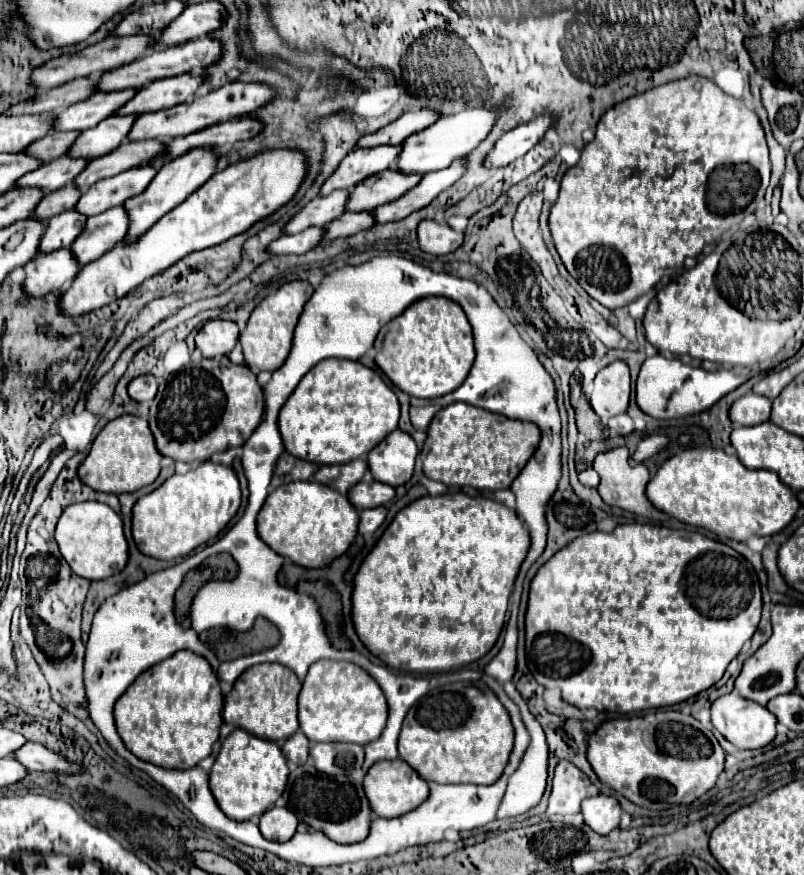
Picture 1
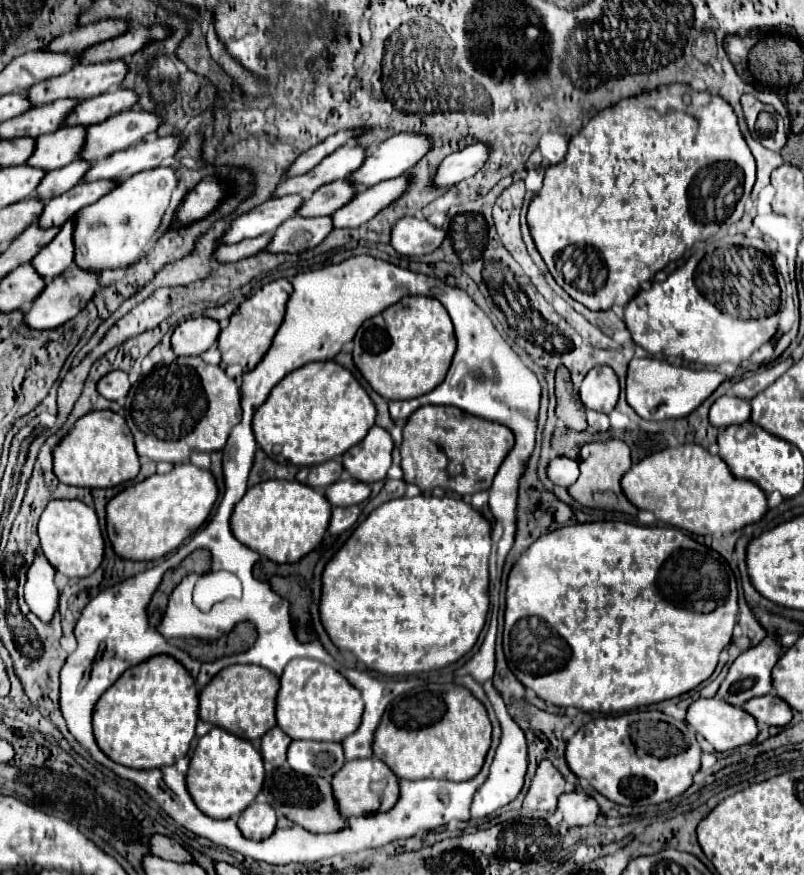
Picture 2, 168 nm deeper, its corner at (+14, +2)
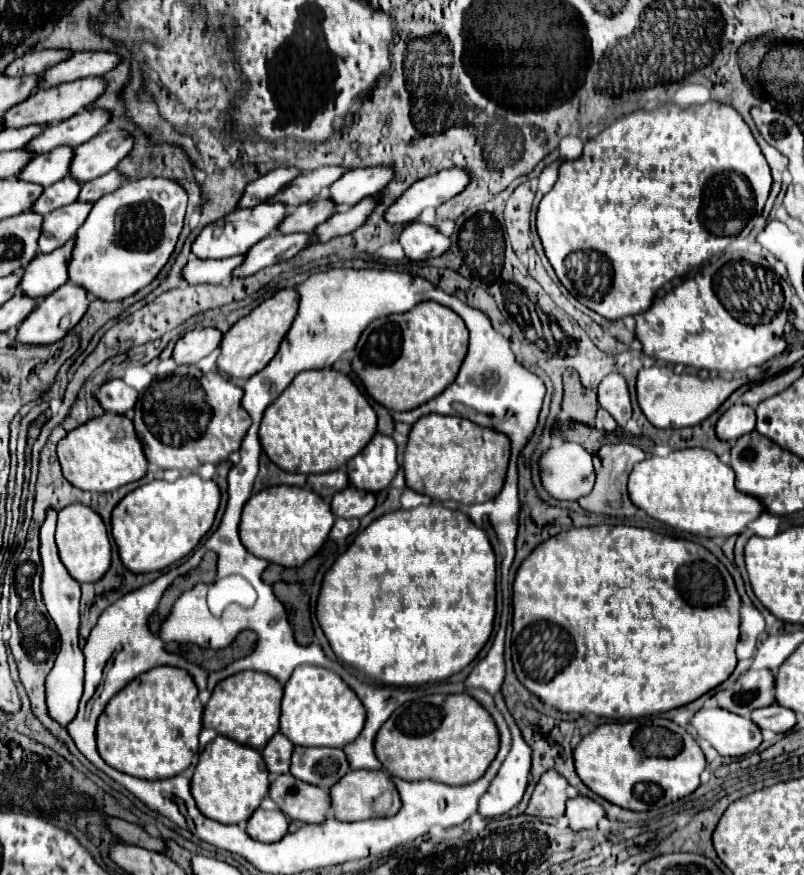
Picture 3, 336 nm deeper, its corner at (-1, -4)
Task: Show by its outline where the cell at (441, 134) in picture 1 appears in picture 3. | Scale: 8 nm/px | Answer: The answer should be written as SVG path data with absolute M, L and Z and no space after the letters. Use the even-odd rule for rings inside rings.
M386 166L348 170L330 186L330 198L337 212L345 212L372 194L380 192L392 180L392 170Z

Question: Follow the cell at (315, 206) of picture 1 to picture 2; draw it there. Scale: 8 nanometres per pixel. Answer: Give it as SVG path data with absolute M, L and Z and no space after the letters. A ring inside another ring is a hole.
M283 196L283 198L271 198L265 204L261 204L259 208L237 216L227 234L221 238L223 244L235 244L241 242L245 238L257 238L261 234L273 232L273 228L277 228L277 224L285 222L289 216L297 214L297 208L301 206L301 200L305 200L303 196Z

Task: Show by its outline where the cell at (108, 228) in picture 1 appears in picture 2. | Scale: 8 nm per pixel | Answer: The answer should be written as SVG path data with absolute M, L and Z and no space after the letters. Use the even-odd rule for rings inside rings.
M69 218L61 226L61 232L33 258L31 264L45 280L53 280L75 262L73 230L75 230L75 218Z

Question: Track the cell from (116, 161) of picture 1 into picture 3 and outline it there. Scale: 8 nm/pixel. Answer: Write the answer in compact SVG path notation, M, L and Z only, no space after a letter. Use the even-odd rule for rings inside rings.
M62 178L60 182L44 188L44 194L40 194L40 198L32 204L32 212L46 216L56 208L68 206L72 202L76 202L80 194L80 184L74 178Z

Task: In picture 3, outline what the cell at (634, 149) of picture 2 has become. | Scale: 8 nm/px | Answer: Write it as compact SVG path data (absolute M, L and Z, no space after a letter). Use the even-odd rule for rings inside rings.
M710 100L700 106L688 106L688 108L680 108L676 104L660 106L652 112L638 110L624 118L618 118L612 126L608 126L596 138L592 138L584 144L584 152L580 158L562 162L560 176L558 176L554 188L542 198L542 202L538 206L536 228L538 228L538 236L542 240L546 258L550 260L550 264L552 264L558 280L564 284L564 288L586 308L598 312L600 316L604 316L608 320L618 320L618 318L636 316L636 314L648 310L657 291L668 280L682 276L684 272L692 270L694 266L706 262L710 256L724 252L732 238L748 236L750 230L754 228L754 220L760 216L760 212L766 204L770 186L772 186L770 166L768 166L760 146L756 144L748 124L742 120L742 116L732 106L720 104L716 100Z

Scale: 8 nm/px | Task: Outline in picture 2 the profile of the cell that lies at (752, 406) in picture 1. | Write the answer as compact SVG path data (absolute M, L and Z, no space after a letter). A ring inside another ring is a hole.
M721 396L713 402L709 412L709 422L717 428L725 428L731 424L741 424L751 418L751 404L737 396Z

